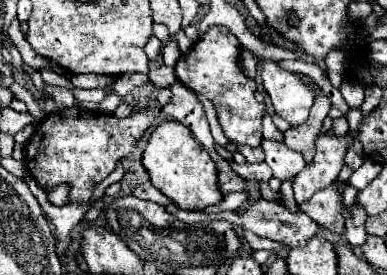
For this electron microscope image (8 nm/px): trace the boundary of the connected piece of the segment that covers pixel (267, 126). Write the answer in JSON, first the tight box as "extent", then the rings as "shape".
{"extent":[263,115,283,143],"shape":[[[265,115],[263,117],[263,137],[265,139],[275,139],[277,143],[283,143],[283,133],[273,125],[271,115]]]}

